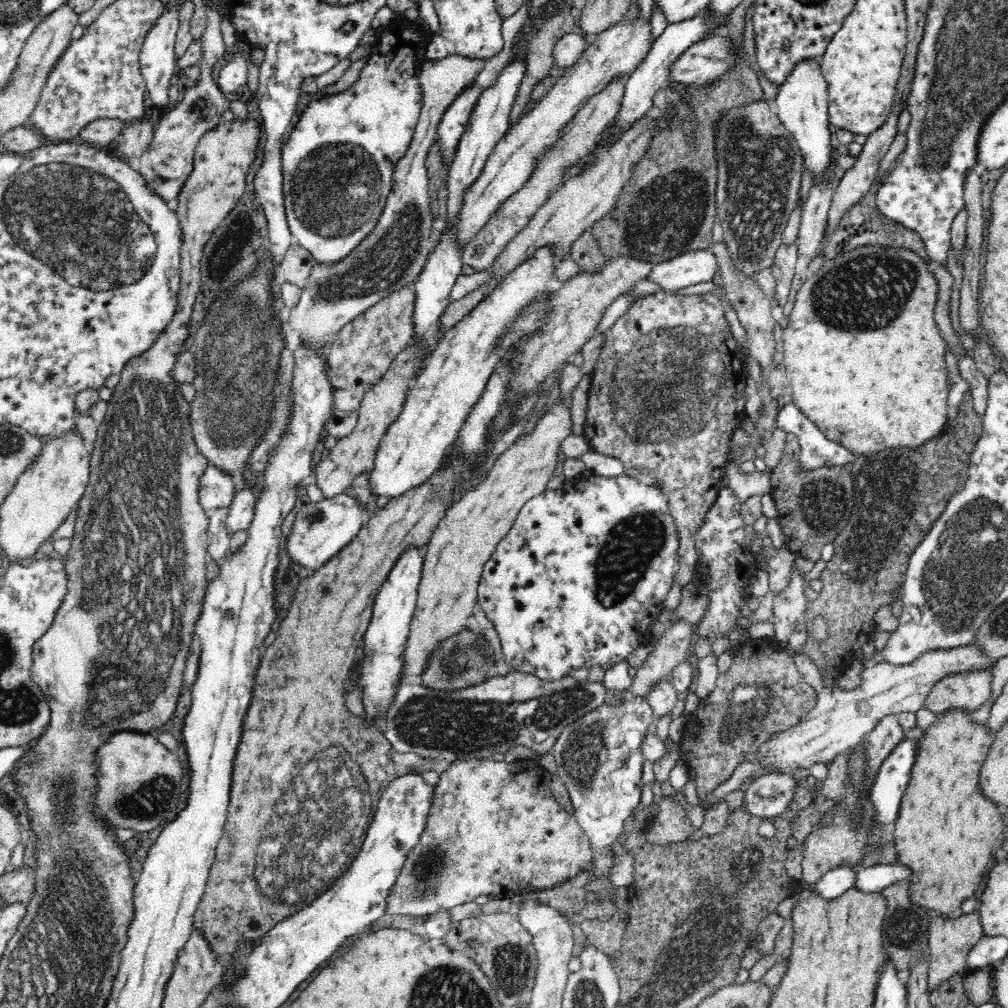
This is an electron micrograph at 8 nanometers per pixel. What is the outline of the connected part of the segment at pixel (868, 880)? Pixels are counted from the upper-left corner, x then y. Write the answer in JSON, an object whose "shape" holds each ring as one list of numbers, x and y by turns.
{"shape":[[902,864,864,866,856,873,855,887,864,892,881,892,882,888,886,888,888,884,904,880,910,876,910,870]]}

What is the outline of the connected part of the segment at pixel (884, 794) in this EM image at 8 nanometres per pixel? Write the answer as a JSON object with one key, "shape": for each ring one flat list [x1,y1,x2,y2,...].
{"shape":[[902,738,878,768,871,798,876,821,881,826,888,826,898,818,900,800,908,786,918,754,918,743,919,740,914,742]]}

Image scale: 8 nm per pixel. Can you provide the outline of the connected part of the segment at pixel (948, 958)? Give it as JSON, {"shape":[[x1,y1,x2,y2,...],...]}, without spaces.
{"shape":[[978,912,972,914,964,914,956,920,940,918,934,915,929,925,929,947,930,953,928,954,928,992,936,990,940,983,947,981,951,976,956,973,965,973,966,954,982,938,983,928,979,920]]}

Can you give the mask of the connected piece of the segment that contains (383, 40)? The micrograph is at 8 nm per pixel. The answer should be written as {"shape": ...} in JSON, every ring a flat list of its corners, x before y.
{"shape":[[404,16,396,17,390,25,378,31,375,47,372,48,368,55,367,62,363,66,359,79,347,89,334,93,333,95,324,96,321,99,314,99,306,106,298,115,292,128,289,130,288,136,282,145,281,161,283,170,283,191,285,198,285,213,289,224,289,229,294,236,296,242,300,243,306,250,312,253,317,262,338,262,342,260,346,254,350,254,356,244,366,238,372,230,372,226,378,222,380,212,386,204,386,198,390,194,392,188,392,166,396,164,398,158,404,156,404,152,412,140,414,128,418,122,423,94,421,92,421,84,418,82,419,72,422,68,422,56,425,56,425,45,430,33,420,33,416,29,413,21,409,21]]}

